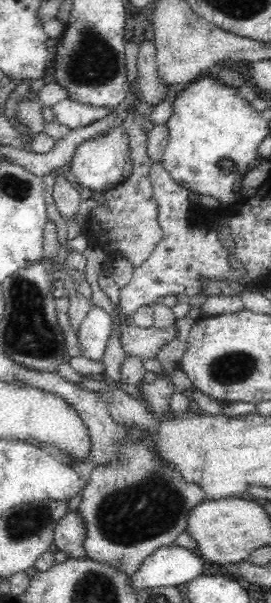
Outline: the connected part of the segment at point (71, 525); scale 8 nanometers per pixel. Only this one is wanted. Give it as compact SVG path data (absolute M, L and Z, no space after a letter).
M67 512L54 527L53 543L67 558L85 559L86 527L78 512Z

